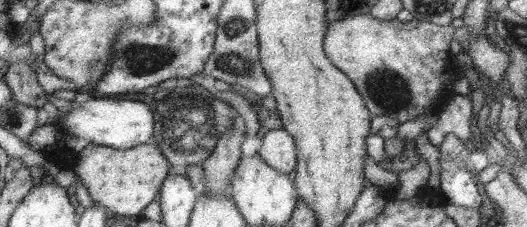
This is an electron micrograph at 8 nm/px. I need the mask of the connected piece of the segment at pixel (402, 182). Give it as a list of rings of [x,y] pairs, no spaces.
[[[420,156],[419,163],[414,165],[413,169],[395,171],[389,161],[383,161],[383,163],[379,163],[379,166],[383,170],[395,172],[397,175],[399,187],[396,192],[396,200],[399,201],[411,199],[420,188],[424,188],[429,176],[429,167],[423,156]]]

